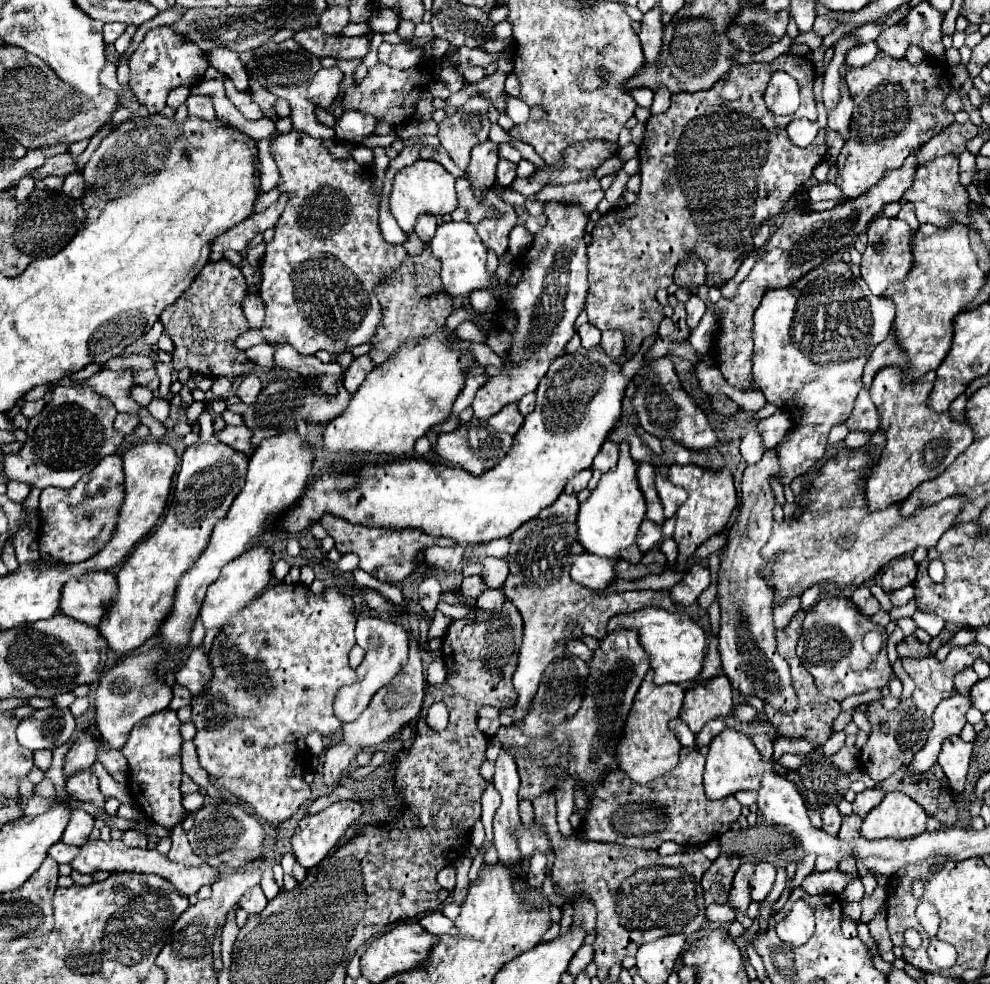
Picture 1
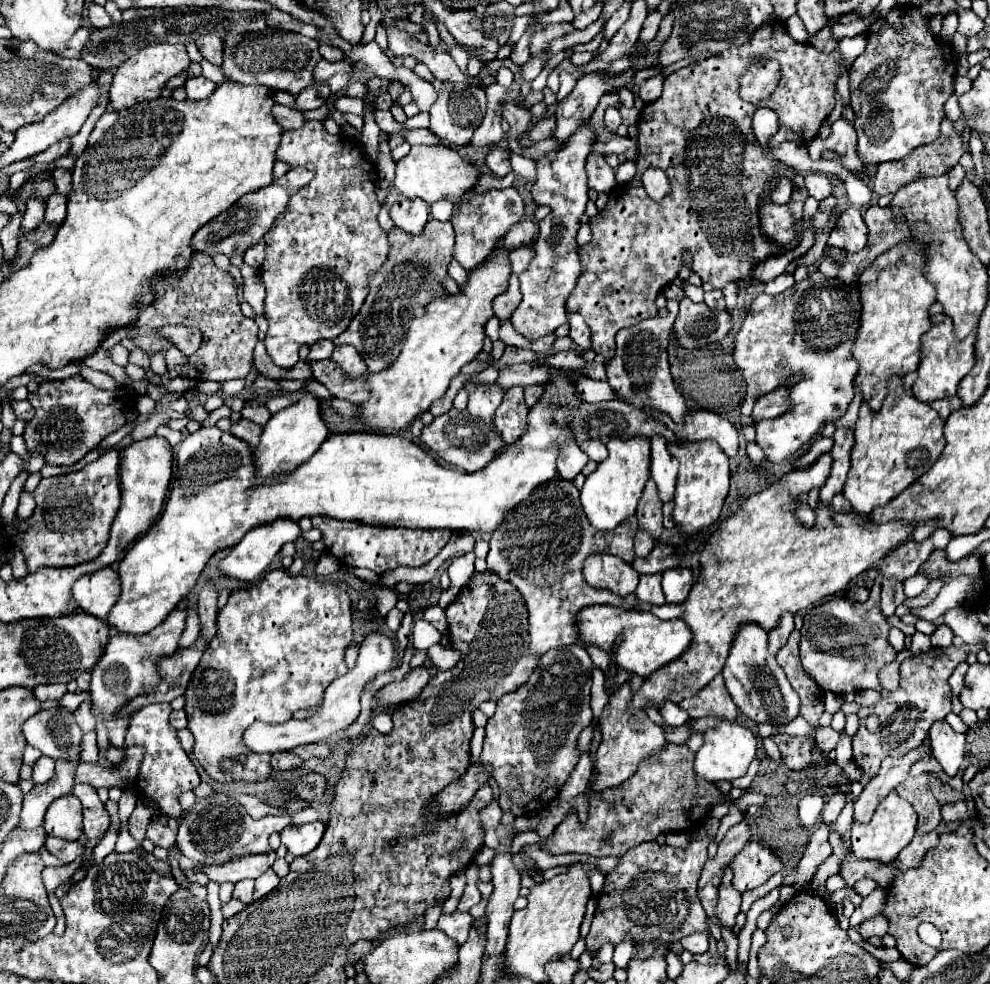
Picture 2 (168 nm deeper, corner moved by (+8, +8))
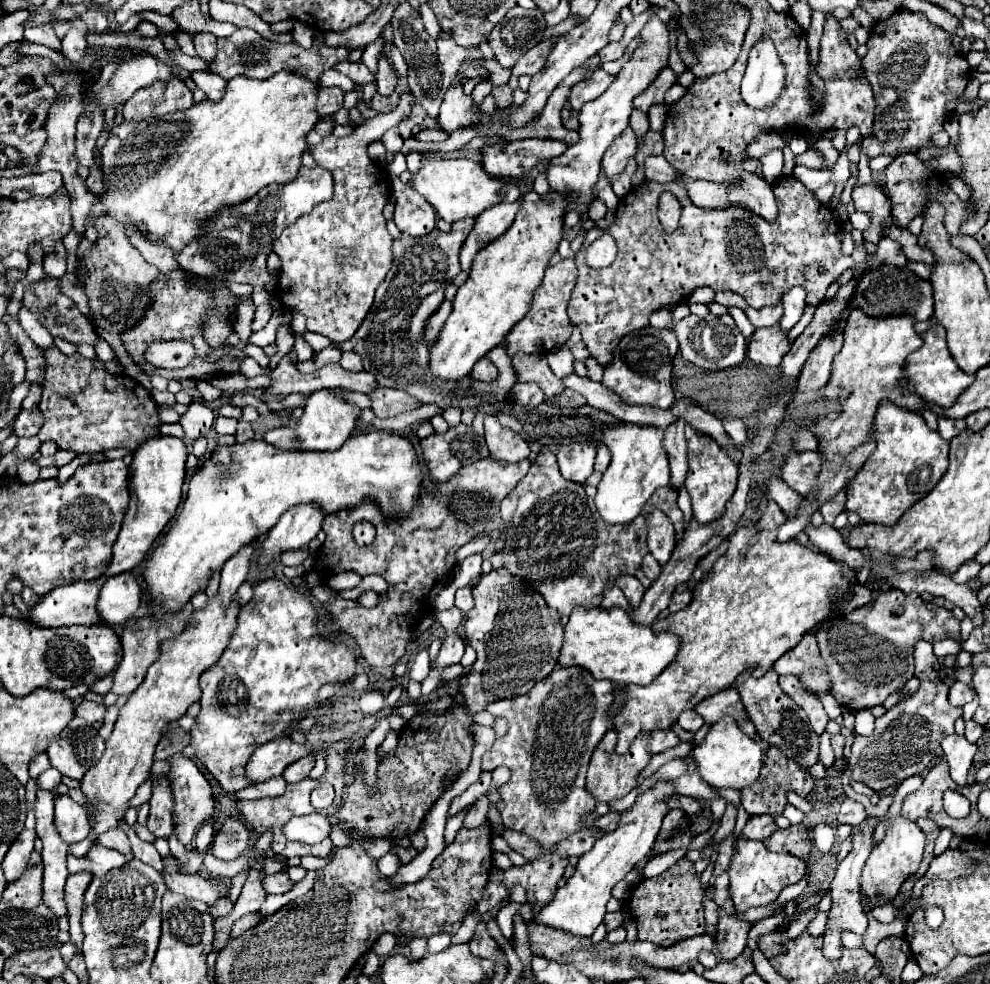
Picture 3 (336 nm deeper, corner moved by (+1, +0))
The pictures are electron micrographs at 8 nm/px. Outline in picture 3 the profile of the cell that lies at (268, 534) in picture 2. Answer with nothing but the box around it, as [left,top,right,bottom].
[260,505,324,569]

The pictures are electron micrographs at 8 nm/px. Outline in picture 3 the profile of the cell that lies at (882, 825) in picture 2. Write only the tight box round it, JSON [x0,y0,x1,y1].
[860,775,926,911]

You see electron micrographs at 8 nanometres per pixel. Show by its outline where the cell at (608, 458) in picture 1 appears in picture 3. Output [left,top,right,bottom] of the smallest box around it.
[594,445,610,473]

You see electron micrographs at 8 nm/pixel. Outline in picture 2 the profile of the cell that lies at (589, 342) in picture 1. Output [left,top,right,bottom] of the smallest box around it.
[569,313,591,349]

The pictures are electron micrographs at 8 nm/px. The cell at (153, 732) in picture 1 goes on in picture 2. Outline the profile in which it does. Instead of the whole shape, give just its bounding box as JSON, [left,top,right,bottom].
[125,703,199,819]

